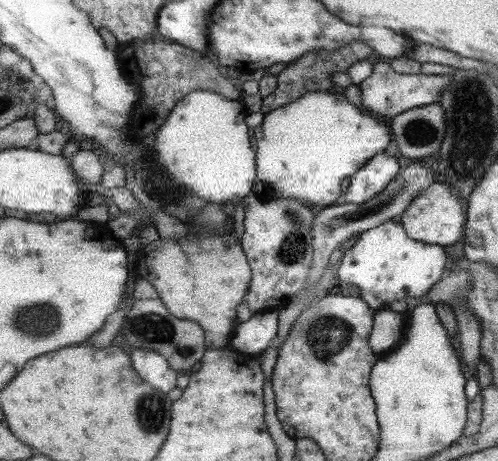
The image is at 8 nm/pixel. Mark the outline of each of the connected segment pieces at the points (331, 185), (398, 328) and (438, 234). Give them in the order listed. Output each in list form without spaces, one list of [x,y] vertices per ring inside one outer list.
[[[341,91],[306,92],[297,100],[263,115],[261,123],[253,127],[255,134],[258,176],[252,192],[266,198],[281,200],[294,198],[314,208],[335,204],[341,192],[341,180],[358,172],[371,157],[382,153],[389,142],[388,128],[373,120],[373,115],[351,105]]]
[[[377,310],[375,314],[369,343],[372,350],[381,354],[393,350],[402,342],[407,312],[389,312]]]
[[[436,180],[407,205],[405,212],[400,214],[400,224],[412,239],[447,246],[459,240],[461,232],[464,232],[463,224],[466,224],[466,216],[463,216],[463,208],[457,196],[451,192],[450,186]]]

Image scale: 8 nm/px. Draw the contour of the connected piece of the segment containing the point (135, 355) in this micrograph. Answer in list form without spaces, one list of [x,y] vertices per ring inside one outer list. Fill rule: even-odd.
[[[133,347],[129,357],[139,376],[159,392],[167,394],[173,388],[175,372],[163,355],[141,347]]]

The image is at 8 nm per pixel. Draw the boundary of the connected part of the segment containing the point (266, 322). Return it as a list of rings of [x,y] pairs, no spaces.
[[[279,309],[256,313],[250,321],[240,323],[231,335],[231,348],[243,354],[263,353],[277,334]]]

